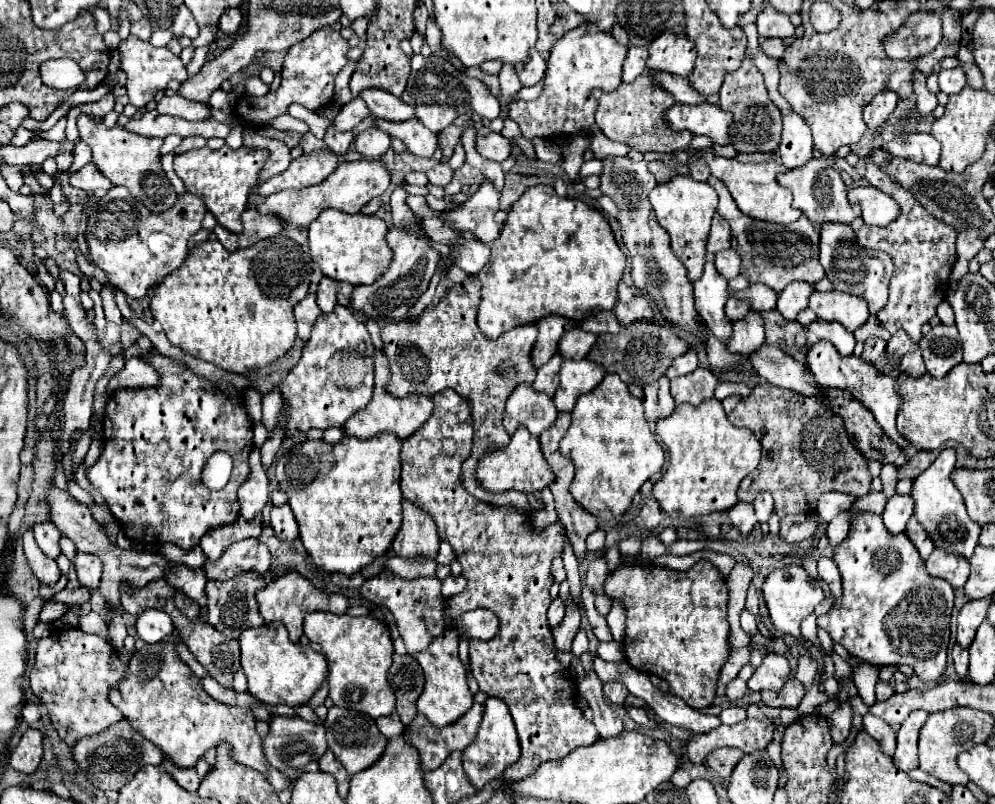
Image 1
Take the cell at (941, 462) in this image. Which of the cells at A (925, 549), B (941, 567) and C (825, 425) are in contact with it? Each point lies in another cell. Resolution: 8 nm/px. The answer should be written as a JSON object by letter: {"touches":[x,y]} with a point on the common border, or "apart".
{"A":{"touches":[924,530]},"B":{"touches":[951,552]},"C":"apart"}

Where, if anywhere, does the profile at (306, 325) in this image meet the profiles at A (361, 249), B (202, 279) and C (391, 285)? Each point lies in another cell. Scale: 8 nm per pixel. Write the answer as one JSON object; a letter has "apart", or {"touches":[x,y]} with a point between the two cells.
{"A":"apart","B":{"touches":[294,315]},"C":"apart"}

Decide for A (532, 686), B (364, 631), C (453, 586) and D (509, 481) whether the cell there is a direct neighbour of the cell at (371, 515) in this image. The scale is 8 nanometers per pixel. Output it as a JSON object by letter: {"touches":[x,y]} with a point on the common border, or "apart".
{"A":{"touches":[400,470]},"B":"apart","C":"apart","D":"apart"}

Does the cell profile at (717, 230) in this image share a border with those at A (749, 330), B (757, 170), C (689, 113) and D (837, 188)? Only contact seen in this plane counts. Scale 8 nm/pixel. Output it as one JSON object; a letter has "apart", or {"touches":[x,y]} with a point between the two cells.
{"A":"apart","B":"apart","C":"apart","D":"apart"}

